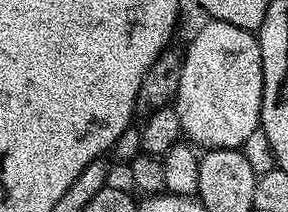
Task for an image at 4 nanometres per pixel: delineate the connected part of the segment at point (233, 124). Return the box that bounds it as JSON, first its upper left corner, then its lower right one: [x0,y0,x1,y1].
[175,19,263,150]

